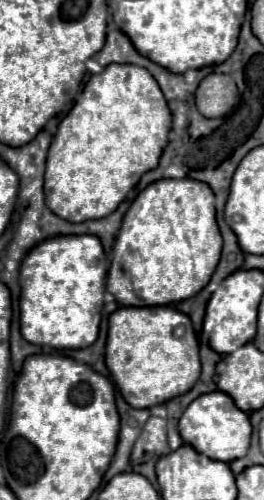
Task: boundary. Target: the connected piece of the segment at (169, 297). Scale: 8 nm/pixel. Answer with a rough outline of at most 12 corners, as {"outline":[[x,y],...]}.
{"outline":[[153,181],[123,217],[107,291],[169,305],[209,283],[215,195]]}

